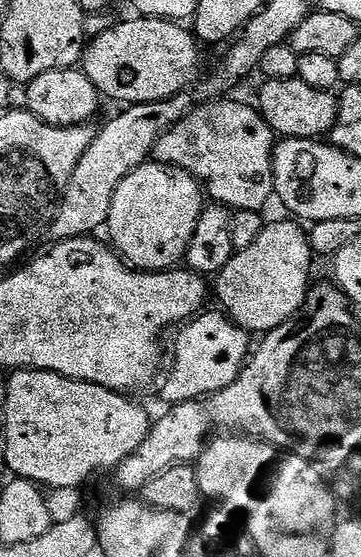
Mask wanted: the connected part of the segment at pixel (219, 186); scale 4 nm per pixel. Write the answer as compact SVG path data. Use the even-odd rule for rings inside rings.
M215 99L194 107L168 133L158 138L151 157L155 162L189 172L201 182L207 197L217 205L232 210L261 211L274 194L273 155L276 135L253 105L250 107L232 99Z

